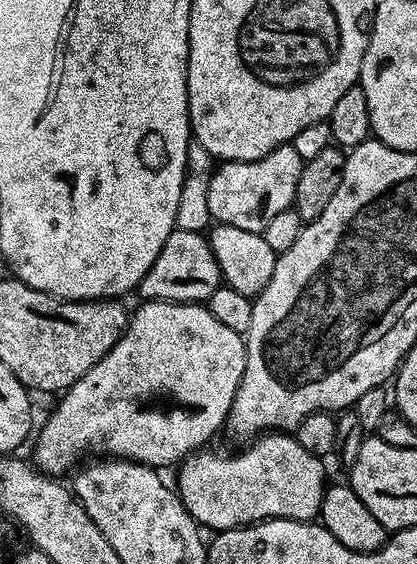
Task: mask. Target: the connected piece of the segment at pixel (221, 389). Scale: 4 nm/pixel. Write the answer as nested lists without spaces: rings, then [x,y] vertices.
[[[147,300],[139,303],[139,308],[133,309],[132,315],[129,317],[126,333],[116,342],[116,346],[112,346],[112,350],[108,350],[108,354],[104,354],[104,358],[100,358],[100,362],[96,362],[96,366],[92,366],[92,370],[88,370],[88,374],[84,374],[84,378],[77,380],[73,386],[61,393],[58,405],[54,408],[54,413],[41,424],[36,432],[34,444],[33,463],[38,471],[46,473],[47,476],[55,478],[65,477],[65,472],[69,473],[71,469],[79,463],[78,459],[85,454],[86,451],[98,452],[102,458],[117,458],[120,460],[134,460],[137,464],[147,464],[150,468],[165,470],[169,464],[177,465],[188,456],[193,456],[195,452],[205,449],[206,444],[218,431],[223,431],[224,425],[229,421],[230,411],[232,410],[232,402],[236,398],[236,390],[240,386],[240,382],[244,378],[244,366],[246,365],[246,341],[243,333],[232,330],[229,326],[224,326],[219,320],[208,311],[205,303],[196,304],[180,304],[173,300]]]

